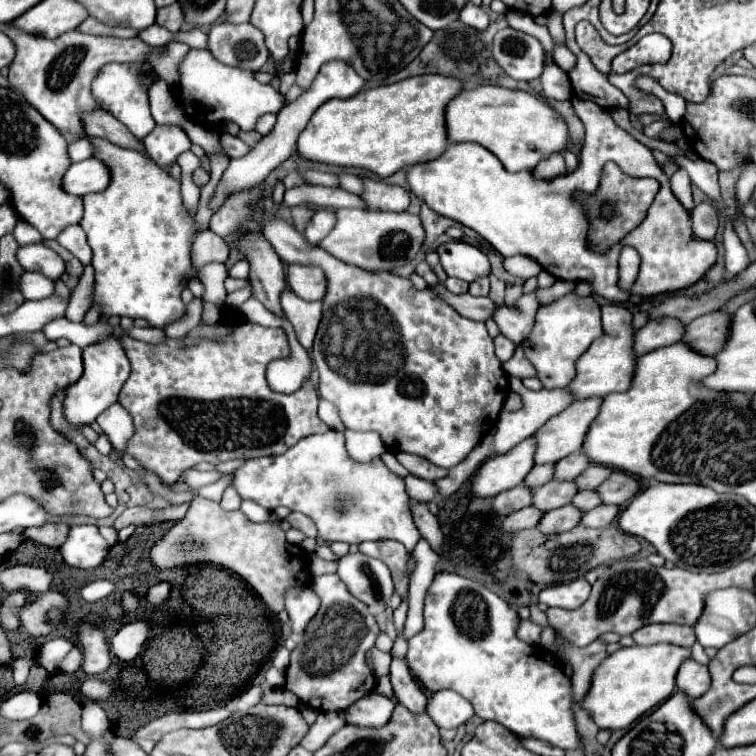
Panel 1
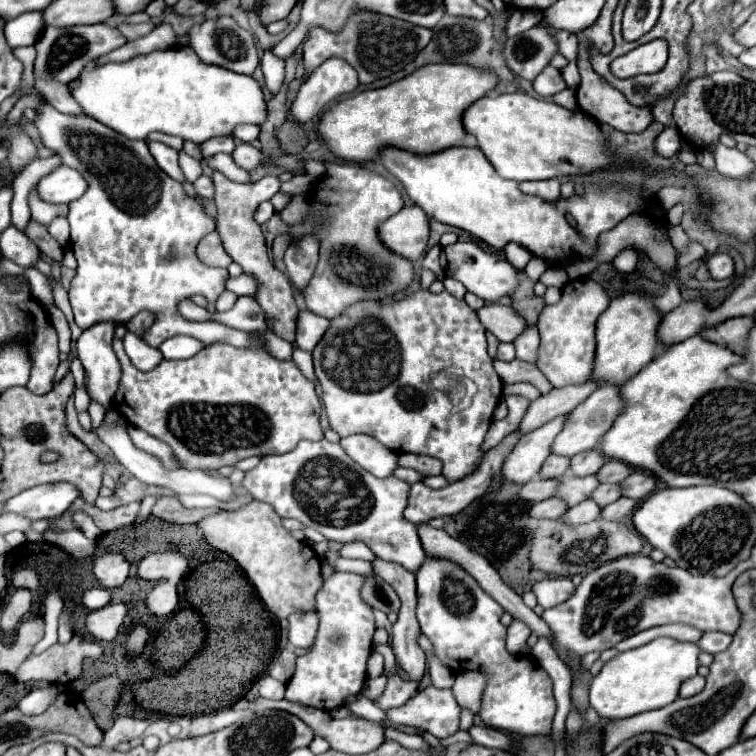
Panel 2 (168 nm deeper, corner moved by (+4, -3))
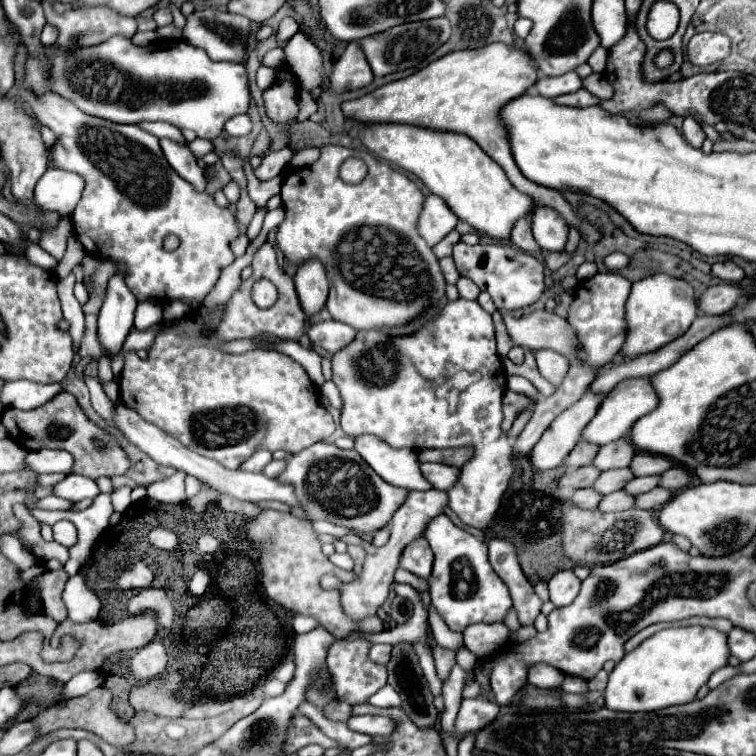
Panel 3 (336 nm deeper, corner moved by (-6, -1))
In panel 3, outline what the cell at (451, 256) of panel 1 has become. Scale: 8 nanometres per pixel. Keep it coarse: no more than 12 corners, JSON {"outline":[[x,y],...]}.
{"outline":[[459,242],[461,276],[491,294],[497,310],[535,304],[543,262],[501,244]]}

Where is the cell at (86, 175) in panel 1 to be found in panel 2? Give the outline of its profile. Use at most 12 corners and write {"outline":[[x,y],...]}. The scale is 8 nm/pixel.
{"outline":[[75,168],[39,180],[39,196],[53,204],[81,198],[89,184]]}

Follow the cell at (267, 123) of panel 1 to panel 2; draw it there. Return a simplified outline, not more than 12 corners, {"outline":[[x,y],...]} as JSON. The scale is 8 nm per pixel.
{"outline":[[241,124],[235,136],[243,142],[259,138],[261,128],[255,124]]}

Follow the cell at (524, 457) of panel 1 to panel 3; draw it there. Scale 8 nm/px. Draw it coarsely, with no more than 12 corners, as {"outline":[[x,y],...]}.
{"outline":[[585,394],[543,432],[539,470],[563,464],[605,394]]}

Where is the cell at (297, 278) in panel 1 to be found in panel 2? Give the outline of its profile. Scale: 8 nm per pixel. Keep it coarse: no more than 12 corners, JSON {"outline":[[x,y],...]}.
{"outline":[[327,164],[309,202],[327,220],[291,226],[321,240],[301,290],[331,320],[391,298],[413,264],[377,240],[403,208],[393,182]]}

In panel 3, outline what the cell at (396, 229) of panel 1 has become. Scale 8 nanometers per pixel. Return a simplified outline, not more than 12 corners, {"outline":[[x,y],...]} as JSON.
{"outline":[[429,194],[419,216],[419,234],[435,246],[459,218],[445,200]]}

